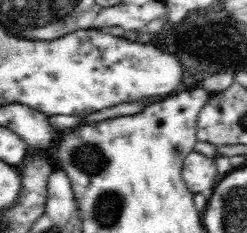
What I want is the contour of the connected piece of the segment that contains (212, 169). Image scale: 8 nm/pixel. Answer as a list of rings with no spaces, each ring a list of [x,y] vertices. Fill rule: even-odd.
[[[194,150],[183,159],[181,171],[187,187],[195,194],[212,191],[221,177],[214,158]]]

